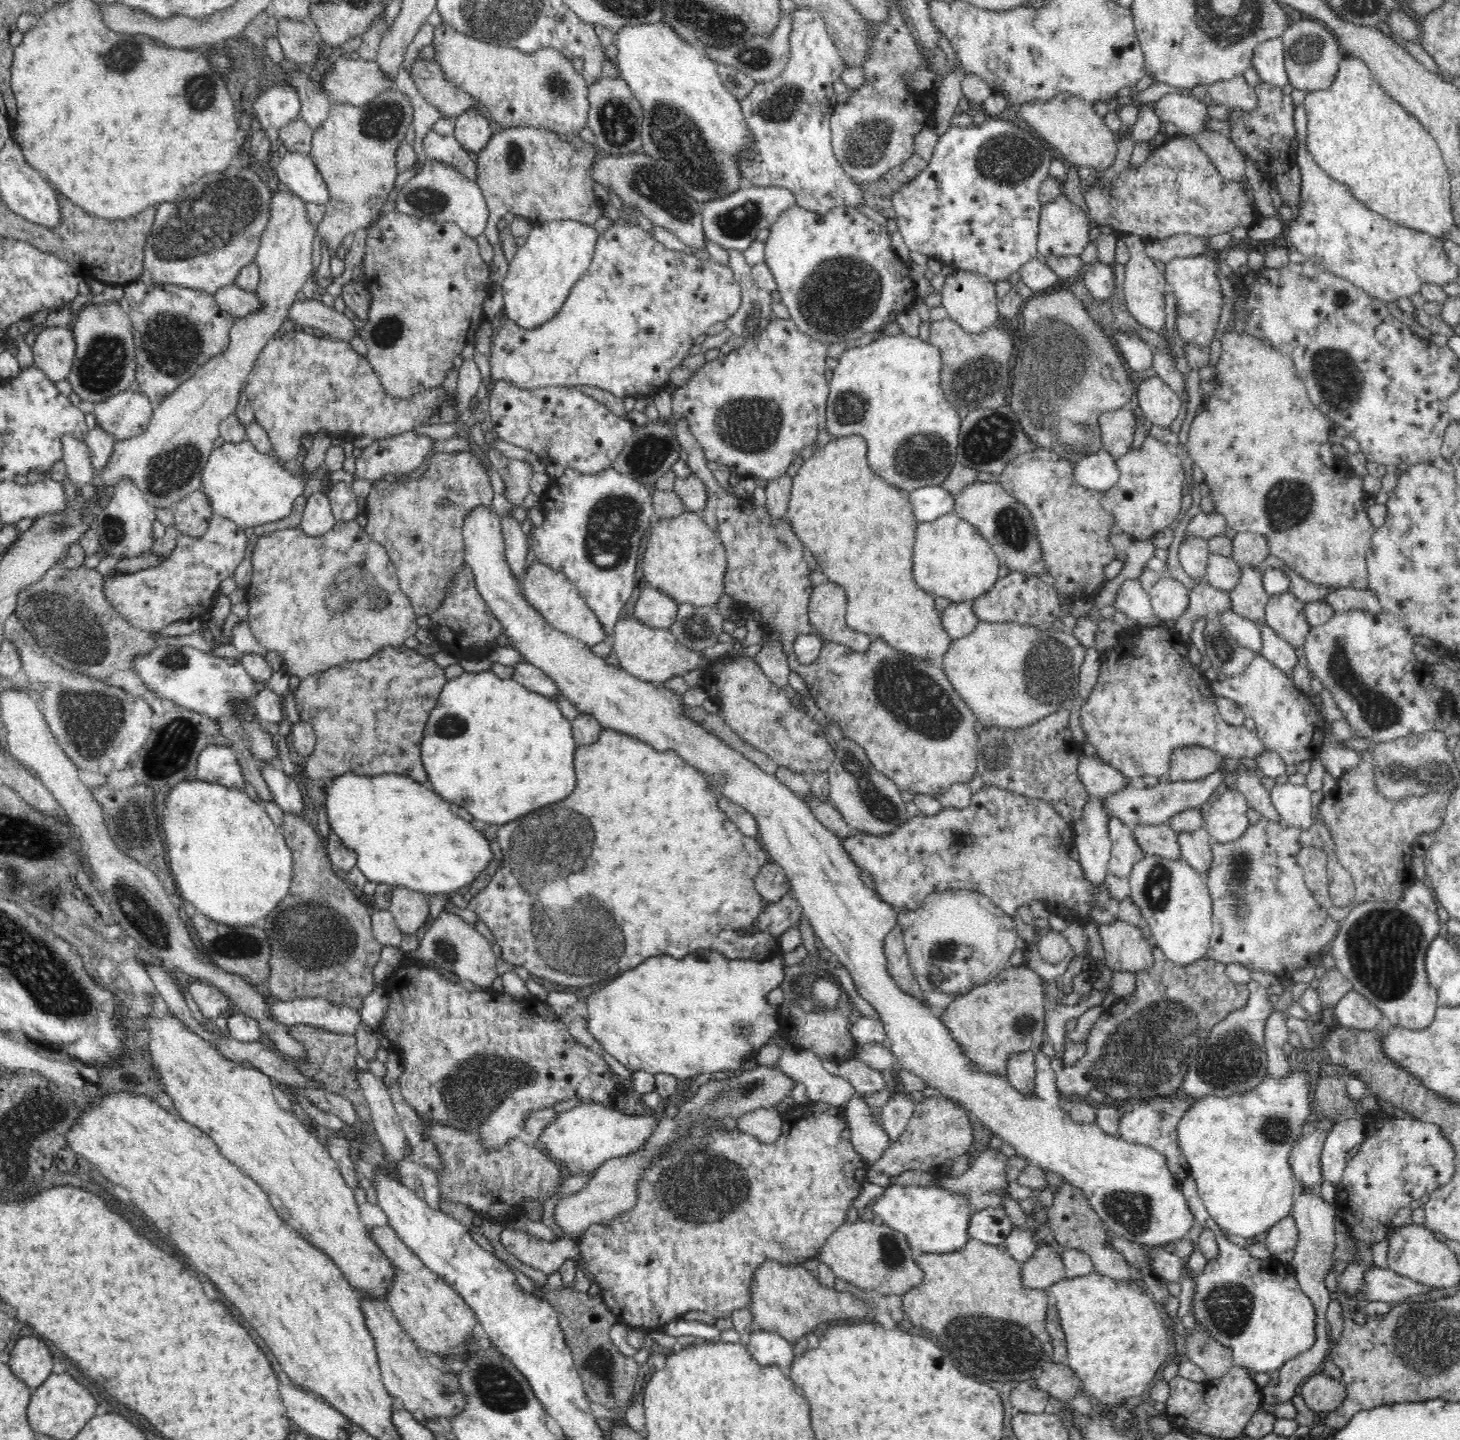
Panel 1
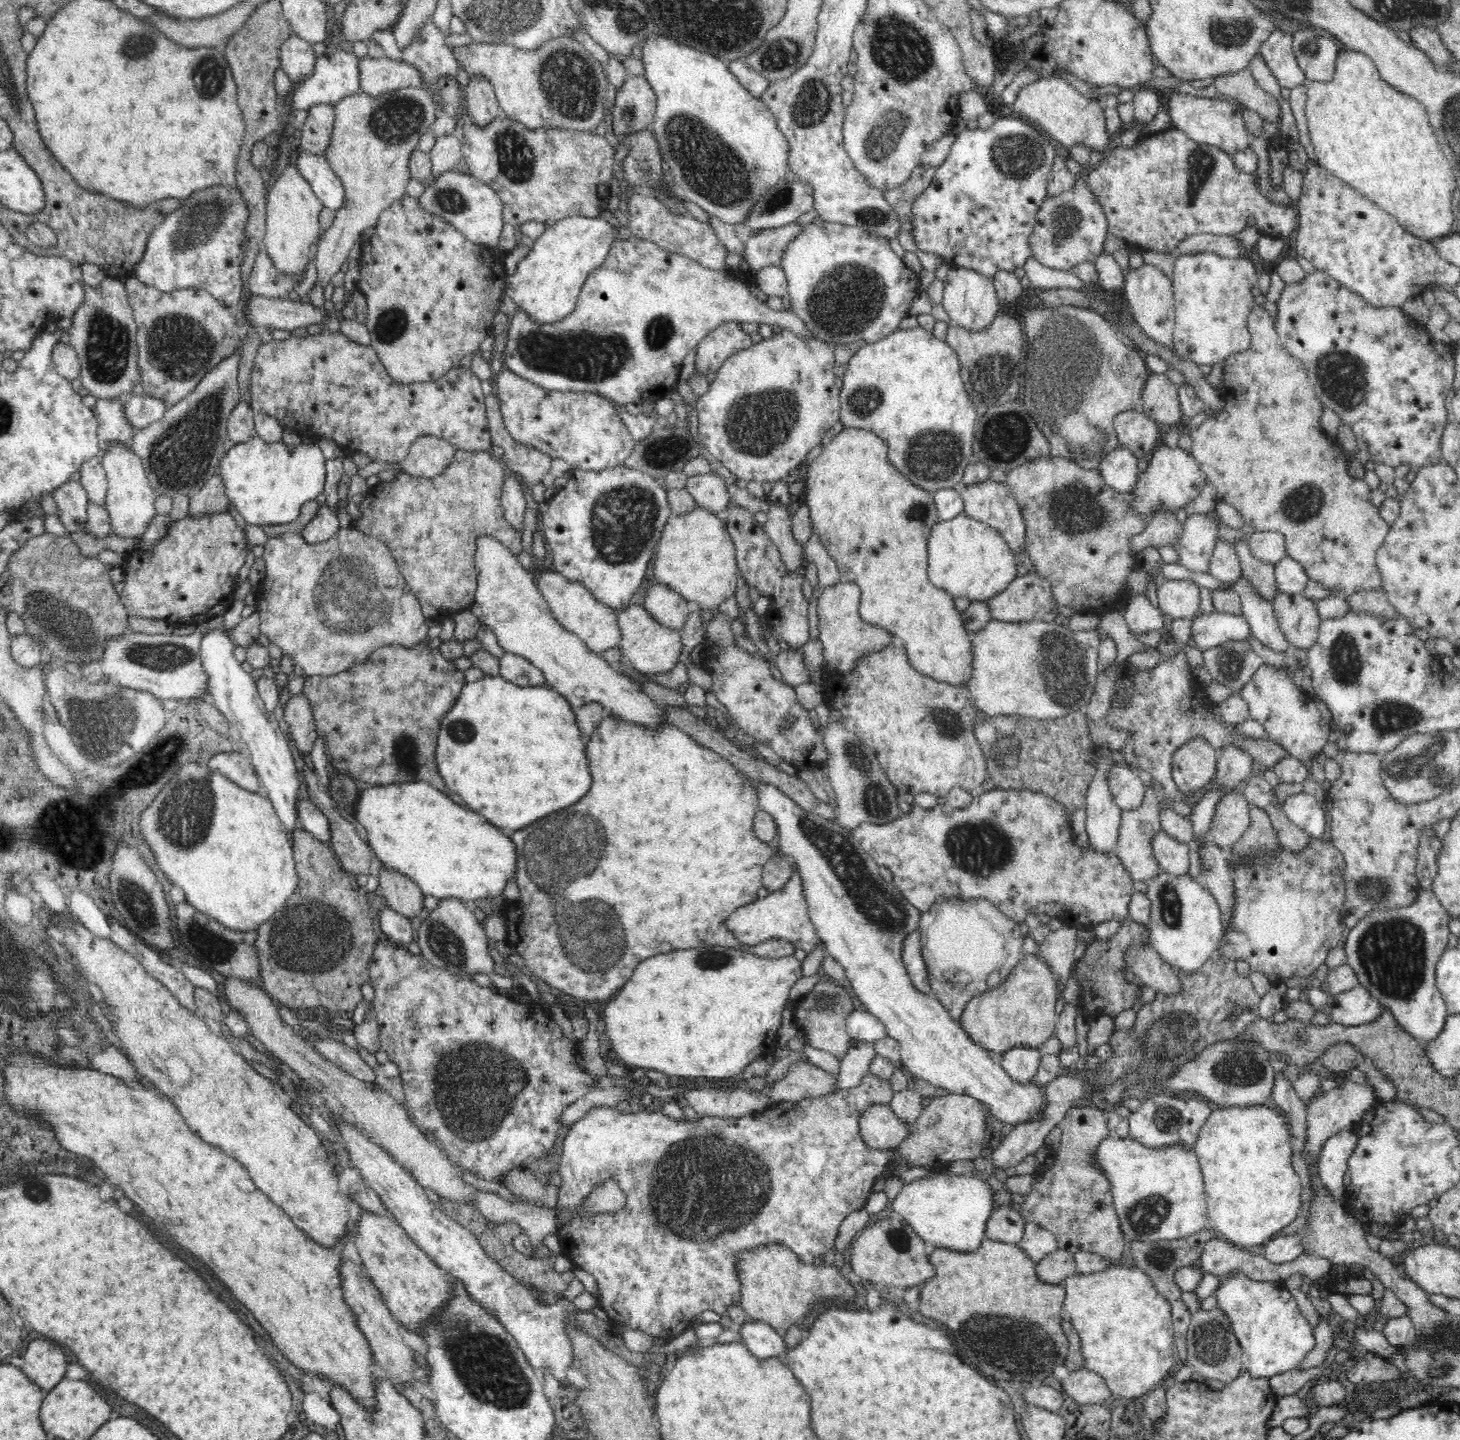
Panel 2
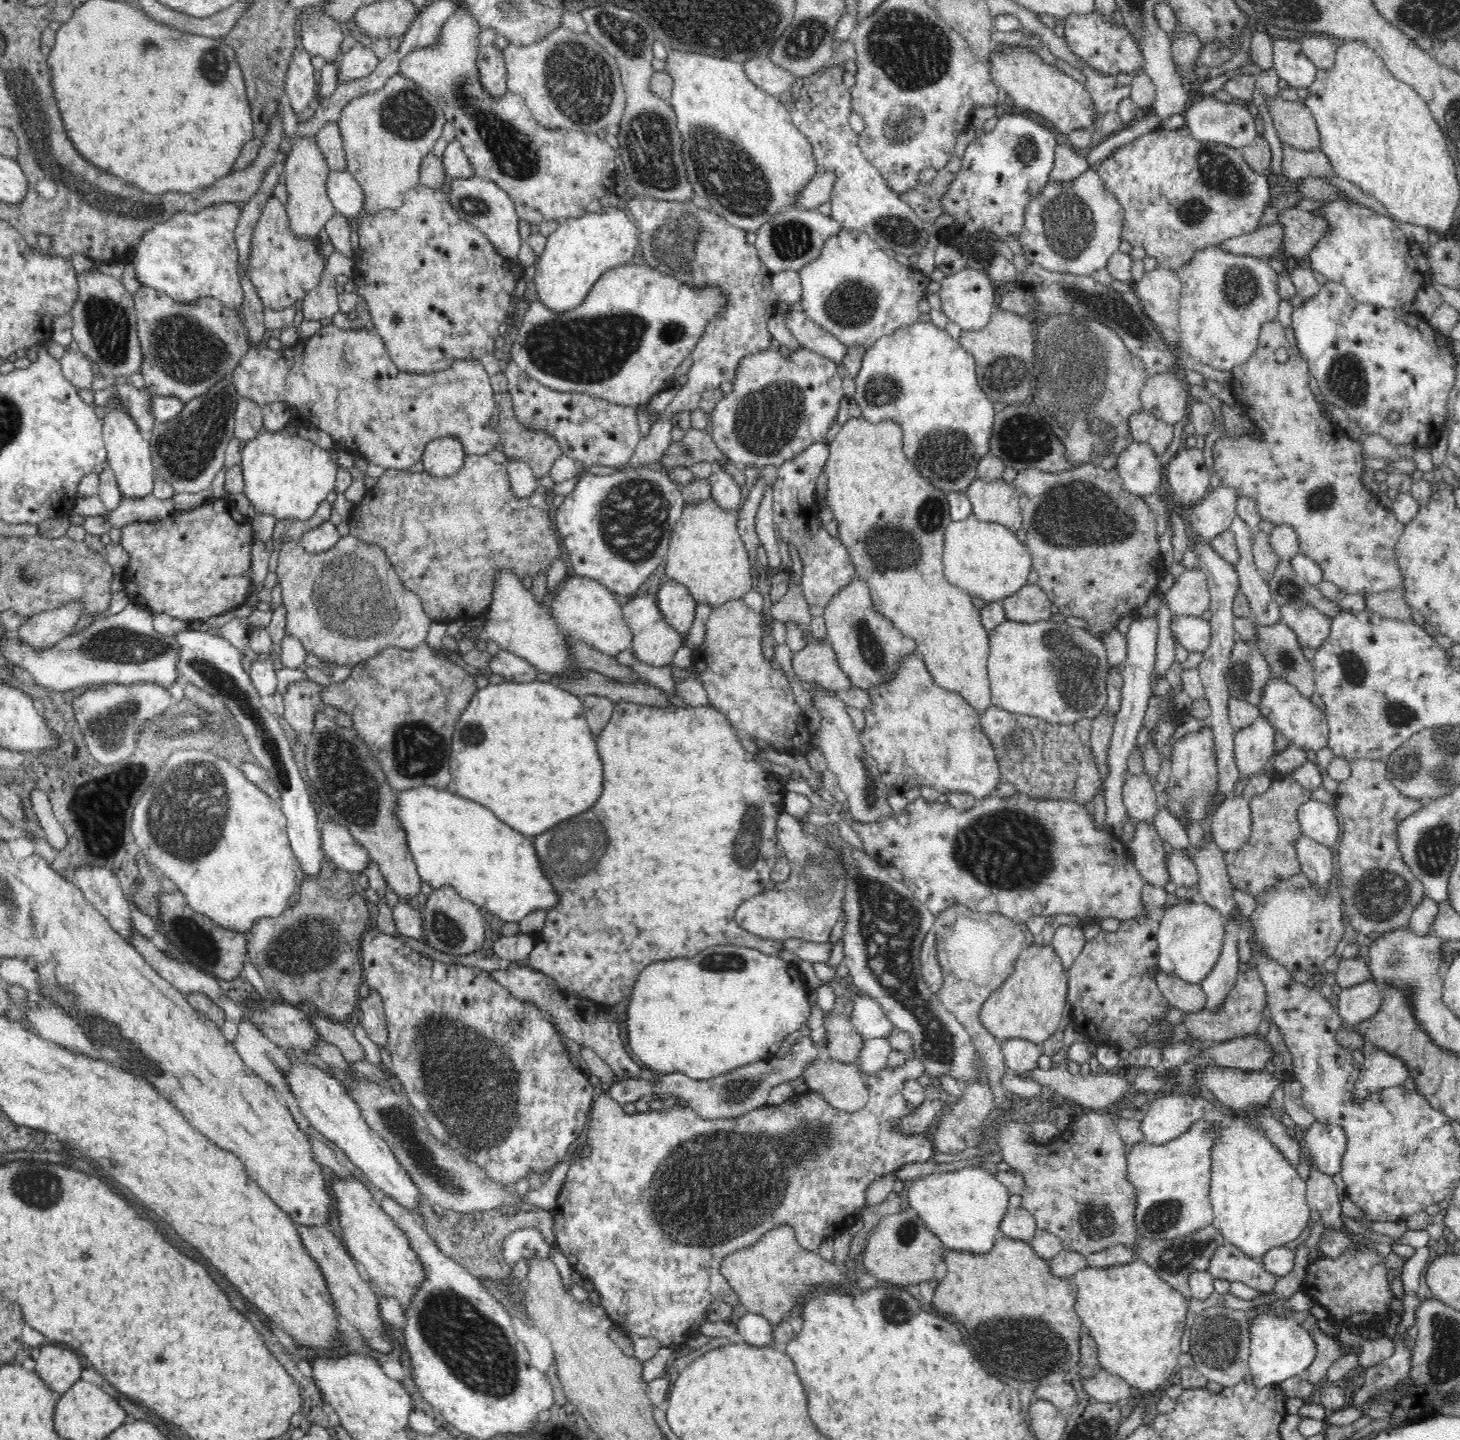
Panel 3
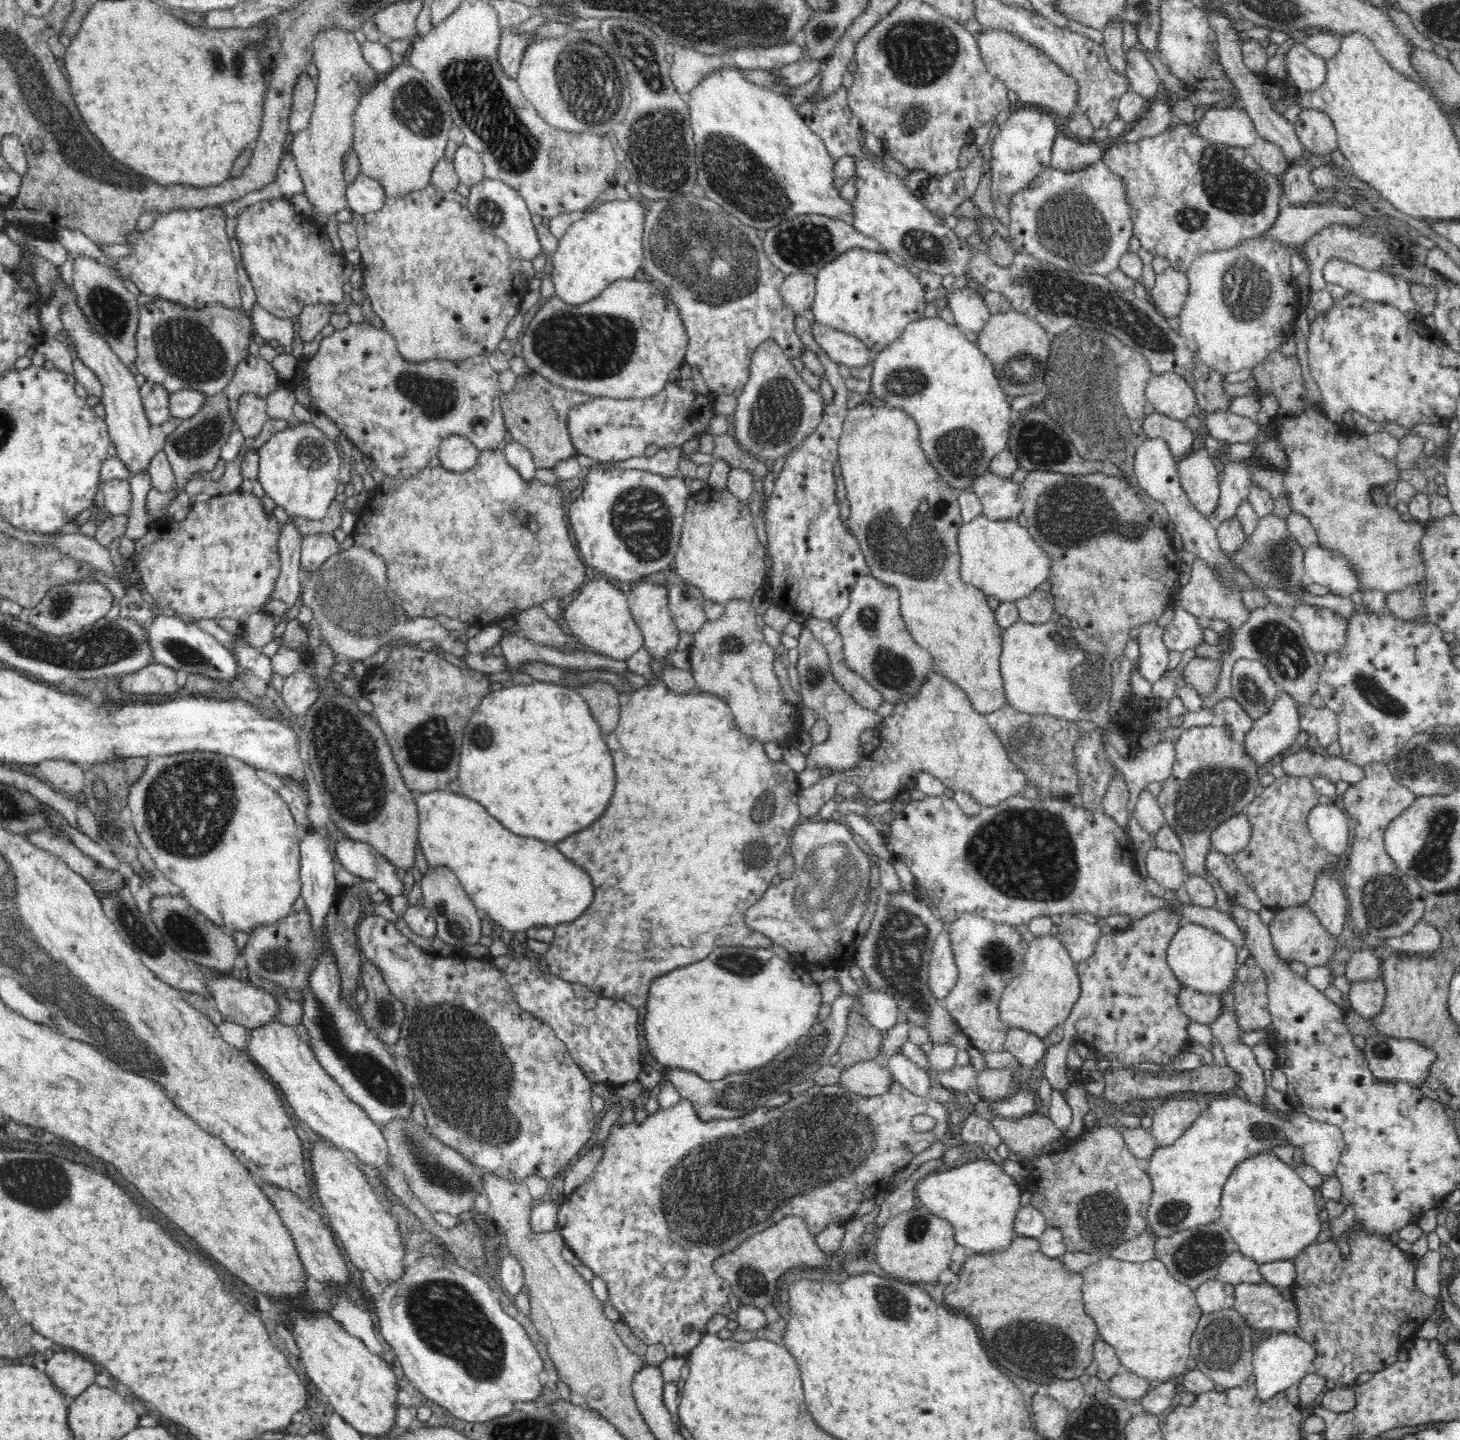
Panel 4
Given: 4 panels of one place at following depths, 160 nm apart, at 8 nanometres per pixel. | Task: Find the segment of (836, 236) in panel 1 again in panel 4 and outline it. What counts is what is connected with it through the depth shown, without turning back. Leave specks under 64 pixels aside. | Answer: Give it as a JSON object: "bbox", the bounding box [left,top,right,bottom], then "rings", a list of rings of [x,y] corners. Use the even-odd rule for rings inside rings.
{"bbox":[811,248,928,354],"rings":[[[850,248],[840,256],[836,256],[832,262],[826,262],[816,272],[815,277],[816,294],[811,308],[815,320],[834,330],[856,336],[866,348],[876,354],[885,345],[900,338],[900,334],[908,324],[925,317],[924,308],[926,308],[928,293],[922,287],[918,277],[906,269],[905,264],[897,263],[886,253],[867,250],[867,248]]]}

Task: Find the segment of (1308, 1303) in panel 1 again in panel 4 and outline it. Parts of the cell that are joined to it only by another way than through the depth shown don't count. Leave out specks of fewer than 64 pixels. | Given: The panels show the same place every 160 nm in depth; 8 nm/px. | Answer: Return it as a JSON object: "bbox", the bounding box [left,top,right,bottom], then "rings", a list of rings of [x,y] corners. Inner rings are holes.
{"bbox":[1253,1334,1316,1400],"rings":[[[1276,1334],[1263,1340],[1253,1350],[1253,1376],[1255,1390],[1262,1400],[1271,1400],[1272,1396],[1285,1393],[1292,1386],[1300,1386],[1302,1380],[1312,1371],[1316,1351],[1311,1344],[1304,1342],[1298,1335]]]}

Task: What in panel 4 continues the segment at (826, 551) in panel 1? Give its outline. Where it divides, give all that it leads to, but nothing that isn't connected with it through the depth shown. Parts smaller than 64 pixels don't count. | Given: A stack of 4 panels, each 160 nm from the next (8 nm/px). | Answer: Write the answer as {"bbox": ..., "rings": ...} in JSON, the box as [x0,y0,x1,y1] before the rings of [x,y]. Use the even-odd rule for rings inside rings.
{"bbox":[838,402,1009,715],"rings":[[[866,402],[866,404],[858,404],[847,412],[838,451],[840,452],[841,475],[844,479],[844,486],[848,490],[848,502],[850,502],[850,518],[847,518],[848,531],[852,531],[852,535],[856,536],[856,542],[860,543],[861,552],[868,564],[869,574],[874,576],[874,579],[880,580],[880,583],[884,583],[886,587],[896,587],[896,591],[900,593],[900,614],[906,623],[906,628],[921,648],[930,652],[935,662],[935,670],[966,692],[976,712],[986,715],[988,712],[996,712],[1000,708],[1009,706],[1004,694],[1004,679],[1000,675],[1001,633],[1003,630],[995,619],[995,611],[988,606],[987,594],[960,580],[961,557],[956,540],[956,532],[964,523],[960,514],[960,504],[956,498],[946,498],[948,496],[946,490],[953,488],[946,484],[940,475],[936,474],[936,469],[926,459],[925,452],[922,452],[921,449],[920,436],[918,436],[916,426],[916,422],[900,408],[874,407],[874,404]]]}

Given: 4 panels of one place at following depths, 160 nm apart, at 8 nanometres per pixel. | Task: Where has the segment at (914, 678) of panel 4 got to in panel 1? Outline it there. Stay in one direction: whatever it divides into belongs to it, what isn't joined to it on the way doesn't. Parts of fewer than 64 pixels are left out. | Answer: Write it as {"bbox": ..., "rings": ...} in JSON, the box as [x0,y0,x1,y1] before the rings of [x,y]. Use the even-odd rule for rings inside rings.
{"bbox":[808,582,872,652],"rings":[[[823,582],[812,588],[808,602],[808,620],[820,633],[822,639],[840,643],[852,650],[864,652],[872,638],[856,632],[846,625],[846,597],[844,589],[832,582]]]}

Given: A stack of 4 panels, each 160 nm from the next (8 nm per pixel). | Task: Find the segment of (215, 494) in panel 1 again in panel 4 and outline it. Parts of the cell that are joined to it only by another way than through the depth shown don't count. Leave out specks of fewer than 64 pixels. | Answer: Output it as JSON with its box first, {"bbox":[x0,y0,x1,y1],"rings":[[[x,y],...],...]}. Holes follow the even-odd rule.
{"bbox":[257,422,340,520],"rings":[[[296,422],[294,428],[286,428],[274,434],[258,450],[257,479],[264,493],[282,506],[290,517],[304,517],[310,520],[322,519],[328,514],[328,506],[336,496],[340,482],[340,448],[336,448],[322,430],[312,422]]]}

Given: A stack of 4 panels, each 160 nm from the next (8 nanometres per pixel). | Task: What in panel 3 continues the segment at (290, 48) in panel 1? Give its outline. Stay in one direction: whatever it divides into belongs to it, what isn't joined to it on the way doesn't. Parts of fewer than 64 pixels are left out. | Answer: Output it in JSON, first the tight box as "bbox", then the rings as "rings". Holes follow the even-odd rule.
{"bbox":[285,42,317,114],"rings":[[[298,42],[293,50],[292,60],[288,64],[285,79],[285,94],[296,114],[308,108],[315,97],[317,83],[314,79],[313,57]]]}

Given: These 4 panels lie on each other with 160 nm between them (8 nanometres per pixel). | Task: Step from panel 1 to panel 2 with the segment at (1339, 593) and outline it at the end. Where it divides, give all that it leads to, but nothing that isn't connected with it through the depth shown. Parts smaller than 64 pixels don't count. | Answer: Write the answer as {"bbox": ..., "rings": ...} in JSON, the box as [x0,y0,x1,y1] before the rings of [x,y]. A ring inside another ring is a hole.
{"bbox":[1345,588,1399,618],"rings":[[[1384,588],[1352,592],[1345,598],[1351,612],[1371,612],[1373,615],[1386,618],[1399,617],[1398,611],[1388,602]]]}

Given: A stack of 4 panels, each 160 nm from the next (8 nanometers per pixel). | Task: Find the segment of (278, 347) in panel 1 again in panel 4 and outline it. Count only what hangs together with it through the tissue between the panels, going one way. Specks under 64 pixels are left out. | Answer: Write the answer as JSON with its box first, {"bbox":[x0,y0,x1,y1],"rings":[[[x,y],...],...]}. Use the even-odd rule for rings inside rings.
{"bbox":[224,321,505,478],"rings":[[[364,321],[363,323],[350,323],[346,328],[336,329],[332,335],[324,337],[314,358],[312,358],[310,362],[304,362],[304,368],[302,368],[302,372],[298,374],[298,376],[300,376],[300,382],[302,382],[304,386],[308,386],[311,400],[314,400],[316,408],[322,410],[327,417],[330,416],[330,418],[338,424],[338,429],[348,436],[348,439],[352,441],[354,446],[358,448],[364,456],[374,461],[376,468],[383,470],[386,475],[395,478],[399,478],[400,476],[416,476],[417,473],[420,473],[428,467],[432,458],[437,456],[440,444],[451,435],[464,436],[470,439],[474,447],[478,448],[480,452],[488,449],[496,449],[503,445],[503,440],[505,438],[505,421],[500,402],[501,395],[504,393],[500,390],[498,385],[498,373],[492,368],[492,365],[490,365],[488,359],[484,357],[484,355],[468,357],[456,362],[429,360],[423,363],[413,363],[400,355],[400,351],[397,350],[396,344],[396,339],[394,339],[392,333],[389,333],[384,328],[377,328],[368,321]],[[248,355],[236,364],[236,372],[224,392],[237,401],[243,394],[252,393],[266,398],[278,388],[278,375],[271,363],[260,355]]]}

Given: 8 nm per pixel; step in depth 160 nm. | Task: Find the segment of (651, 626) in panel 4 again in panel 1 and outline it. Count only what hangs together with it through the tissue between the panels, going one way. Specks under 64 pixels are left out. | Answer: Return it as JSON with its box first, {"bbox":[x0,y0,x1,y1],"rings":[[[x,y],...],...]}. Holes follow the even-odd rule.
{"bbox":[613,617,710,685],"rings":[[[631,617],[618,619],[614,627],[613,650],[618,657],[619,665],[631,675],[640,680],[657,685],[670,680],[674,676],[682,675],[695,668],[703,669],[710,666],[701,656],[701,651],[694,651],[684,646],[670,629],[655,629],[642,624],[640,620]]]}

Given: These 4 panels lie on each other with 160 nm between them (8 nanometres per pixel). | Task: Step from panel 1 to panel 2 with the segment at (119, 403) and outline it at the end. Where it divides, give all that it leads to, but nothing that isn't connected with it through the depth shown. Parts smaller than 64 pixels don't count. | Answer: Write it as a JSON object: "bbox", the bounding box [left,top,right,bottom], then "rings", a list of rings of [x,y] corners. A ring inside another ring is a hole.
{"bbox":[124,392,167,431],"rings":[[[131,392],[124,397],[126,420],[133,425],[136,431],[160,421],[167,407],[164,401],[146,394],[135,395]]]}

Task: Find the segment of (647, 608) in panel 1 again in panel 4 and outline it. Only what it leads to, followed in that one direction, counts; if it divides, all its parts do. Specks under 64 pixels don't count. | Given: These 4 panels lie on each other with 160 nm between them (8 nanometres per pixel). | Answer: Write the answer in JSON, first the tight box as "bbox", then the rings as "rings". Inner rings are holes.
{"bbox":[668,584,707,633],"rings":[[[672,584],[668,588],[668,608],[679,632],[695,633],[707,621],[705,598],[694,585]]]}

